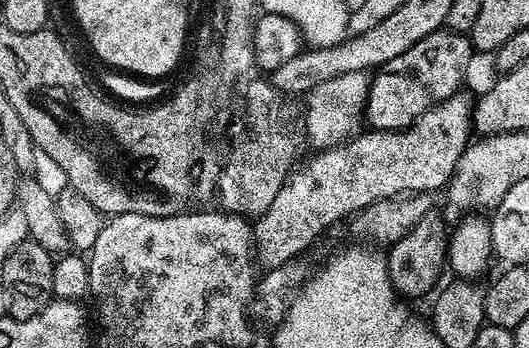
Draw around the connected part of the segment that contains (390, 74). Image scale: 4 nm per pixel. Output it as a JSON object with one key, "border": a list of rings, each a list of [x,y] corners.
{"border":[[[439,30],[428,34],[404,54],[375,69],[368,86],[367,123],[369,120],[378,132],[396,132],[415,124],[422,114],[461,91],[460,83],[472,64],[472,56],[472,42],[465,33]]]}

